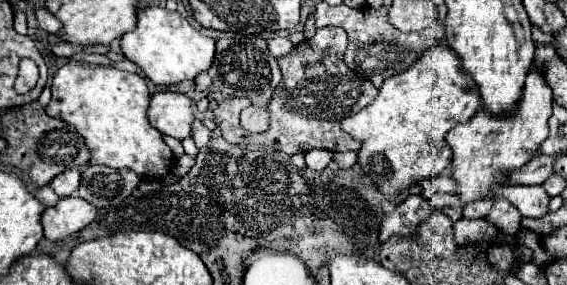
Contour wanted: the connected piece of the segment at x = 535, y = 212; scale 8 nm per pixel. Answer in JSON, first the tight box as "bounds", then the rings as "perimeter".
{"bounds":[493,186,549,218],"perimeter":[[[501,186],[501,190],[493,194],[493,200],[497,198],[509,200],[523,216],[529,218],[541,218],[547,214],[549,196],[543,186]]]}

